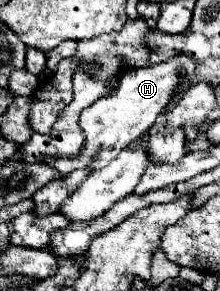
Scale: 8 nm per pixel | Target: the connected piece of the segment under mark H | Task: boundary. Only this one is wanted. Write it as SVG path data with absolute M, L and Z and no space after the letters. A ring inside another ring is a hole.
M175 54L173 58L153 64L149 68L133 68L123 73L123 76L119 77L119 86L113 96L101 98L81 112L81 128L87 132L81 154L75 158L49 158L45 162L53 164L53 168L65 174L79 168L105 168L121 152L121 148L125 148L125 144L129 144L131 140L141 136L141 132L147 132L153 126L157 116L177 96L183 76L193 74L195 68L197 62L193 58L189 58L187 54Z

